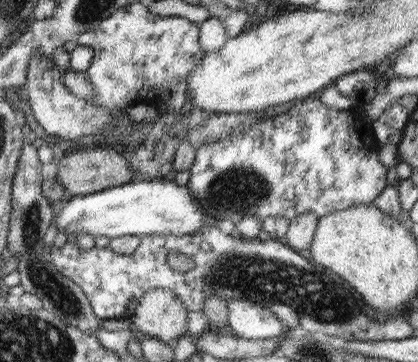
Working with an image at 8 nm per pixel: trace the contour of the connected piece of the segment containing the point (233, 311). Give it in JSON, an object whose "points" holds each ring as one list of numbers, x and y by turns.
{"points":[[231,298,228,303,228,325,239,339,259,341,277,338,287,332,275,313,245,298]]}

